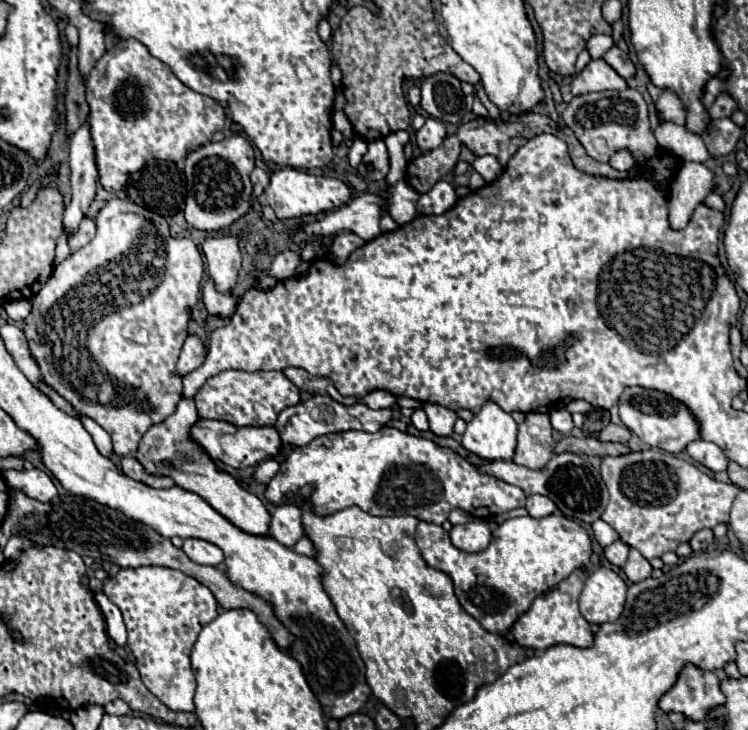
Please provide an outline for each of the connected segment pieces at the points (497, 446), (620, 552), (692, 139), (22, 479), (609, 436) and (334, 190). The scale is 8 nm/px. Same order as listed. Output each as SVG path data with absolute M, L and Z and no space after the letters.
M486 401L468 423L462 445L478 457L508 461L514 457L516 433L518 425L512 415L502 411L494 401Z
M614 541L612 545L608 545L608 547L604 549L606 559L608 559L612 565L616 565L616 567L622 567L622 565L626 563L628 551L630 551L630 547L628 547L624 541Z
M660 121L658 127L654 129L654 135L656 135L656 139L658 139L662 149L666 149L668 153L674 153L682 161L704 163L710 157L702 137L694 135L694 133L688 133L680 125Z
M24 469L24 471L4 471L4 477L10 487L22 489L28 497L38 501L50 501L58 489L52 477L40 469Z
M608 425L600 431L600 441L612 441L612 443L628 443L630 439L630 431L626 427L618 427L618 425Z
M280 169L270 177L270 187L260 196L262 206L269 205L274 209L278 219L292 219L304 215L318 215L320 211L330 211L342 207L350 199L350 187L334 177L310 175L298 169Z

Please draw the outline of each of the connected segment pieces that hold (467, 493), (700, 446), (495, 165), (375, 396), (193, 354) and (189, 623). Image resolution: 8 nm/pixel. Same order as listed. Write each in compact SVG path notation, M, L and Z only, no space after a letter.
M394 427L376 433L342 431L316 437L306 447L294 447L276 477L266 485L266 497L276 505L298 503L298 489L306 483L314 485L310 505L318 515L356 505L370 515L412 515L442 525L452 509L464 509L476 519L488 519L526 503L520 487L480 473L476 465L448 447Z
M692 441L688 447L686 447L686 453L702 463L704 467L708 467L710 471L726 471L728 467L728 457L722 453L722 449L716 445L716 443L710 443L710 441Z
M492 155L476 157L472 165L476 172L482 175L486 183L492 183L503 173L503 167Z
M372 391L364 399L360 399L360 403L368 405L370 409L382 409L382 407L392 407L396 403L396 397L384 391Z
M188 337L184 347L182 347L182 355L180 355L180 361L176 365L174 375L184 377L184 375L192 373L196 367L200 367L204 363L204 359L206 359L206 349L200 343L200 339L198 337Z
M136 567L136 569L122 569L118 575L110 577L102 591L110 597L114 605L122 611L124 625L128 629L128 647L134 653L136 667L142 675L144 685L170 709L178 711L194 711L194 673L190 667L190 651L192 645L204 625L216 619L218 603L208 587L198 583L194 577L184 575L182 571L168 569L168 567Z

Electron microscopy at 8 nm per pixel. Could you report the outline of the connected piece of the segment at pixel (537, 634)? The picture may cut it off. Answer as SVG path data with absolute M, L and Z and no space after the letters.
M576 569L568 579L564 579L558 587L548 591L544 597L536 597L528 613L524 613L512 627L512 637L530 649L548 649L558 643L574 645L574 647L590 647L594 643L594 635L590 631L590 623L578 611L578 597L584 587L586 573Z

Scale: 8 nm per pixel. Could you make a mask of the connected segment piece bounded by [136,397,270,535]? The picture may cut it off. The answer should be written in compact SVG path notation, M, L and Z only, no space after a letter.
M182 397L178 407L176 407L176 411L170 417L166 417L158 425L152 425L144 433L144 437L142 437L142 441L140 441L138 449L136 449L138 463L144 467L146 473L170 477L178 487L200 495L220 515L228 517L228 521L232 521L236 527L244 529L246 533L268 535L270 513L266 511L264 503L256 495L248 493L240 485L240 481L236 479L234 473L216 467L216 463L208 457L208 453L192 439L190 429L192 429L192 425L196 425L196 421L198 421L198 413L196 413L194 401Z

